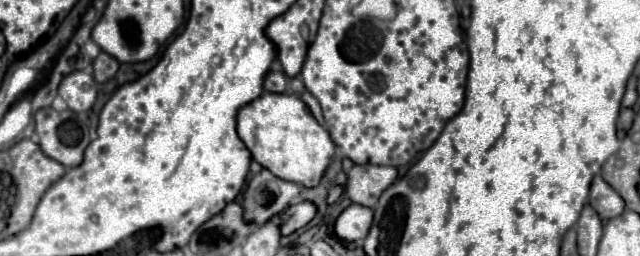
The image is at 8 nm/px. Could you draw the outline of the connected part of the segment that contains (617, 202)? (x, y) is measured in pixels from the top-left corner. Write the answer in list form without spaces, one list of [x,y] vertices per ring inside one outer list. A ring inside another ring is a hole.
[[[596,175],[590,187],[590,205],[594,205],[594,209],[598,209],[598,215],[602,217],[602,221],[614,219],[618,215],[624,213],[624,201],[622,197],[618,197],[618,193],[614,189],[610,189],[610,185],[606,185],[606,181]]]

